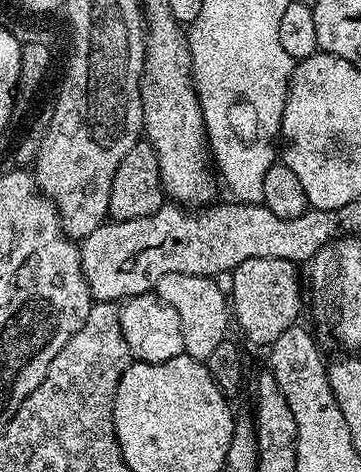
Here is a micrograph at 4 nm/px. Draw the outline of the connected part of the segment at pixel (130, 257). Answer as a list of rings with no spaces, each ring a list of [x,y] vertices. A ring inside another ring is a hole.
[[[215,202],[207,205],[197,213],[183,209],[178,205],[163,205],[156,213],[148,217],[140,217],[132,221],[107,221],[81,240],[82,272],[91,296],[98,301],[125,301],[133,295],[144,295],[157,288],[160,277],[168,273],[192,273],[211,277],[225,276],[233,272],[244,261],[252,261],[256,257],[265,259],[283,259],[295,265],[309,264],[324,245],[331,239],[339,238],[342,227],[342,215],[336,211],[305,211],[300,217],[285,219],[276,217],[261,203]]]

